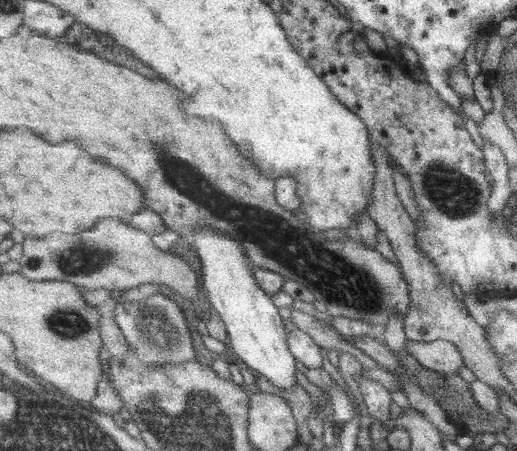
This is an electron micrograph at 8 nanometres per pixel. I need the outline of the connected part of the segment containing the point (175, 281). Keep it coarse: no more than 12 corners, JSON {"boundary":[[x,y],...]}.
{"boundary":[[121,219],[27,237],[20,273],[85,291],[167,285],[189,301],[203,279]]}

